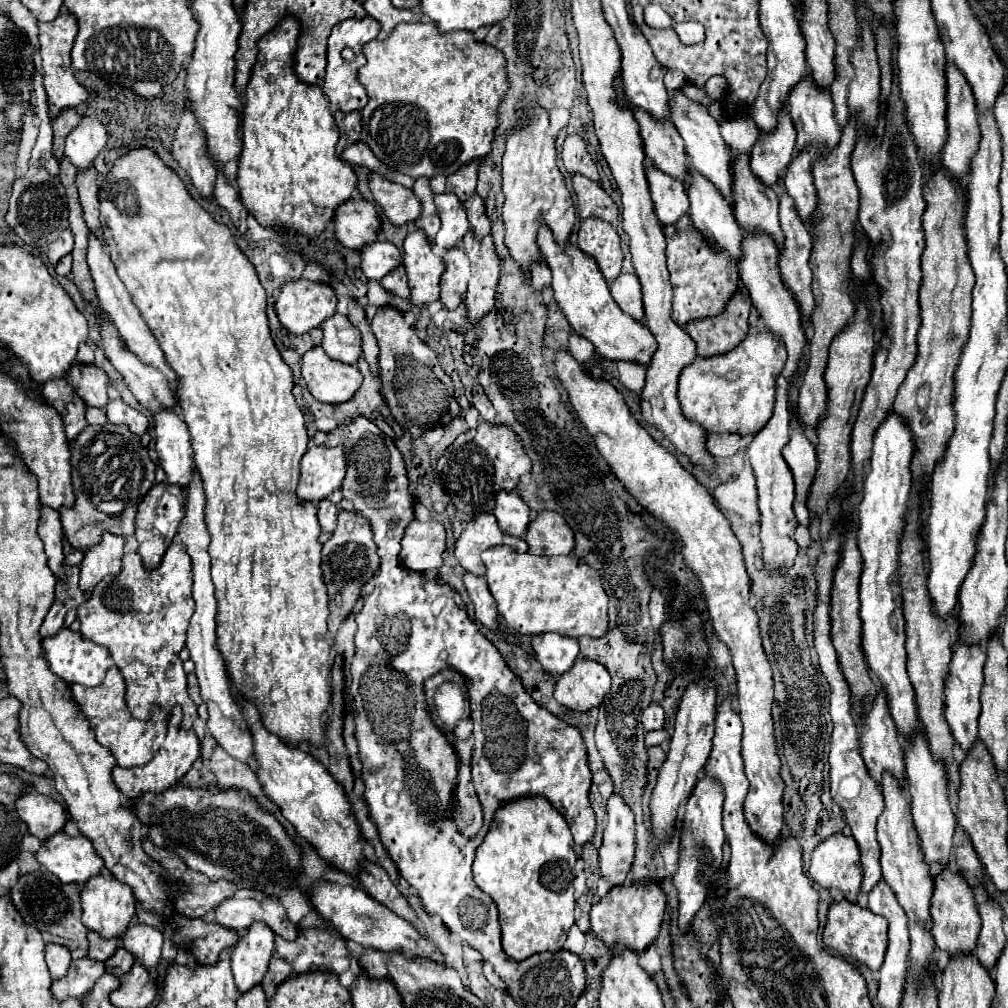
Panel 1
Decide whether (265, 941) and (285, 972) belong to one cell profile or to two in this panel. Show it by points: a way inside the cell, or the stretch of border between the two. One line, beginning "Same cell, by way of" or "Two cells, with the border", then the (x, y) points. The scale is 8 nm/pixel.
Two cells, with the border (261, 985), (263, 978), (266, 976), (268, 965), (270, 964), (270, 961), (273, 957)

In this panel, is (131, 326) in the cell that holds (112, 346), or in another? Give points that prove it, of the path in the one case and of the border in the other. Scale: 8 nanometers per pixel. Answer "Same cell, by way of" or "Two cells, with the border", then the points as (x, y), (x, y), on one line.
Two cells, with the border (103, 315), (115, 324), (115, 328), (119, 331), (126, 347), (141, 362), (154, 366), (163, 373)

